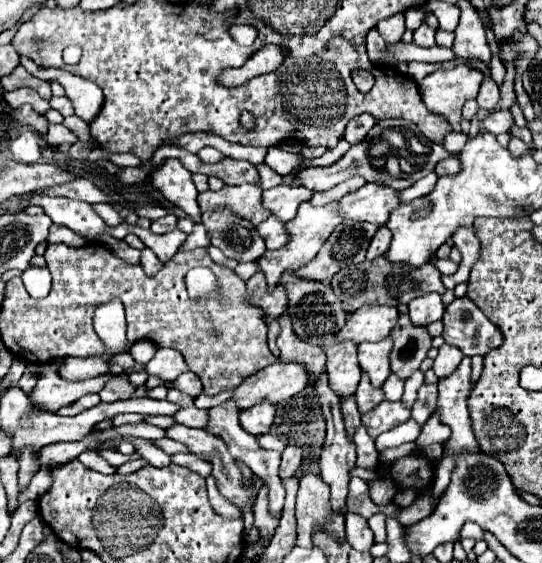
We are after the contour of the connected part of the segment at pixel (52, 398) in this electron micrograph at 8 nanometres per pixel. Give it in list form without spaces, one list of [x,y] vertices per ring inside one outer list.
[[[46,363],[42,377],[38,379],[38,385],[30,393],[30,399],[34,405],[38,405],[44,411],[56,413],[64,405],[72,405],[74,401],[87,394],[99,393],[105,383],[112,377],[109,373],[97,378],[85,381],[64,381],[60,375],[52,369],[50,363]]]

